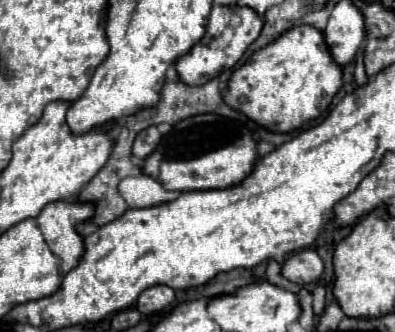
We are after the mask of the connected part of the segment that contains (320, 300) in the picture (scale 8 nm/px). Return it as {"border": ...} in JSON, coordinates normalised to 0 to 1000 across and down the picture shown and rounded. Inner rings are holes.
{"border":[[[805,852],[805,858],[795,864],[790,889],[795,889],[795,949],[810,949],[810,943],[820,937],[820,889],[825,889],[825,877],[820,877],[820,864]]]}

